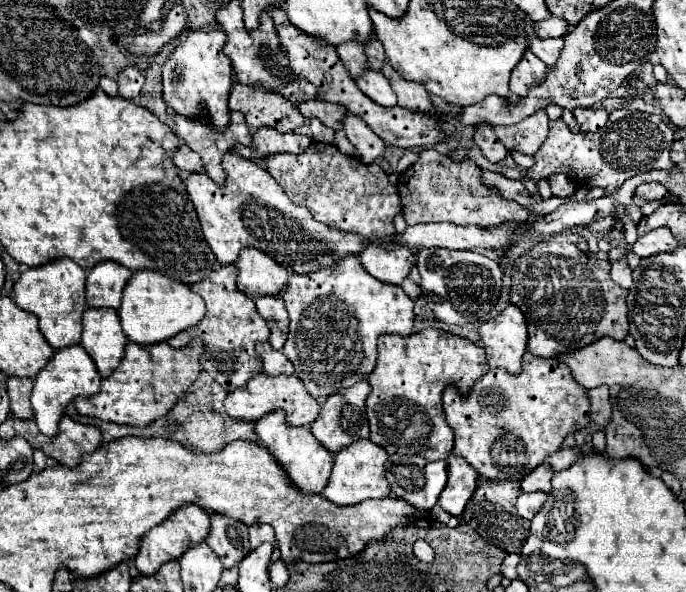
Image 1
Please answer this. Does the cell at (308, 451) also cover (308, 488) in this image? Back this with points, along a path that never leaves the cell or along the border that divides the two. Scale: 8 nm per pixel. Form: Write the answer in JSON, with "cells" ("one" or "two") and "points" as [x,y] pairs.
{"cells":"one","points":[[310,486]]}

